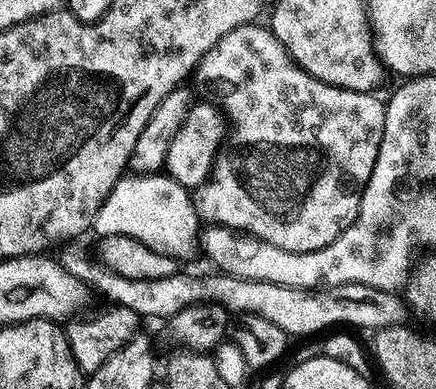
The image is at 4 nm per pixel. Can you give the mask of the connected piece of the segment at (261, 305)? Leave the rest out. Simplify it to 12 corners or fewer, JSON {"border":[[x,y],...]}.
{"border":[[80,251],[65,269],[109,304],[167,321],[212,303],[289,337],[395,327],[397,292],[287,287],[238,276],[130,280]]}

